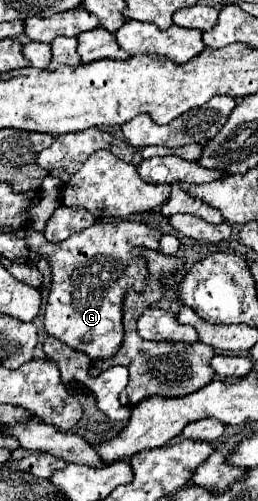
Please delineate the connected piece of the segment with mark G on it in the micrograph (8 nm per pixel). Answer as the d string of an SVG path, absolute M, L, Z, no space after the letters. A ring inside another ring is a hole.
M95 223L93 227L73 233L61 243L49 243L39 231L27 229L25 243L31 251L41 253L53 273L51 293L45 309L45 329L49 335L61 339L65 345L89 355L91 359L113 357L123 339L121 303L125 291L145 291L147 265L143 257L135 257L133 247L157 249L161 231L145 223Z

